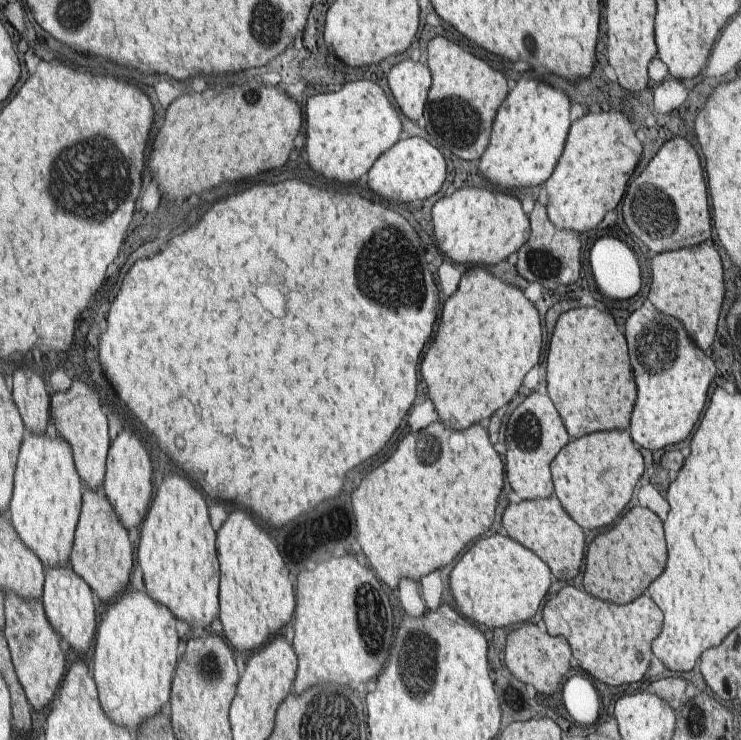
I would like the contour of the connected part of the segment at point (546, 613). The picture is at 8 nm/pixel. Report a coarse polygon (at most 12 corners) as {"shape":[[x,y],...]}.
{"shape":[[560,585],[542,616],[580,668],[608,686],[638,682],[664,611]]}

